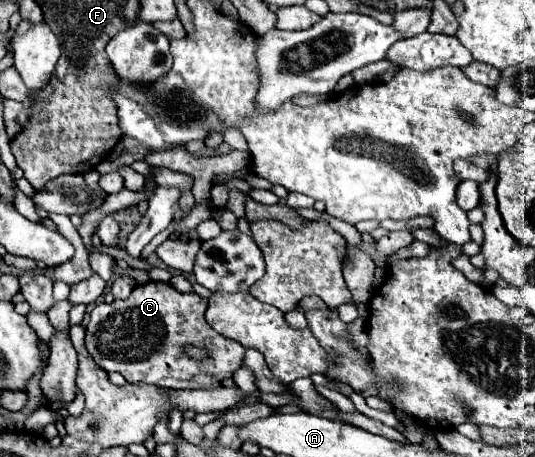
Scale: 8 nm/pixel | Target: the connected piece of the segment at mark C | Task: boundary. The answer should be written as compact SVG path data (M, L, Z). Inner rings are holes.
M143 283L137 285L127 299L115 299L111 305L101 303L91 311L91 321L87 325L87 351L105 371L121 373L127 383L151 383L167 389L206 389L219 387L223 379L233 377L241 367L245 347L233 339L227 339L213 331L205 321L207 301L197 293L179 293L169 283ZM183 345L209 347L209 359L195 361L183 353Z

